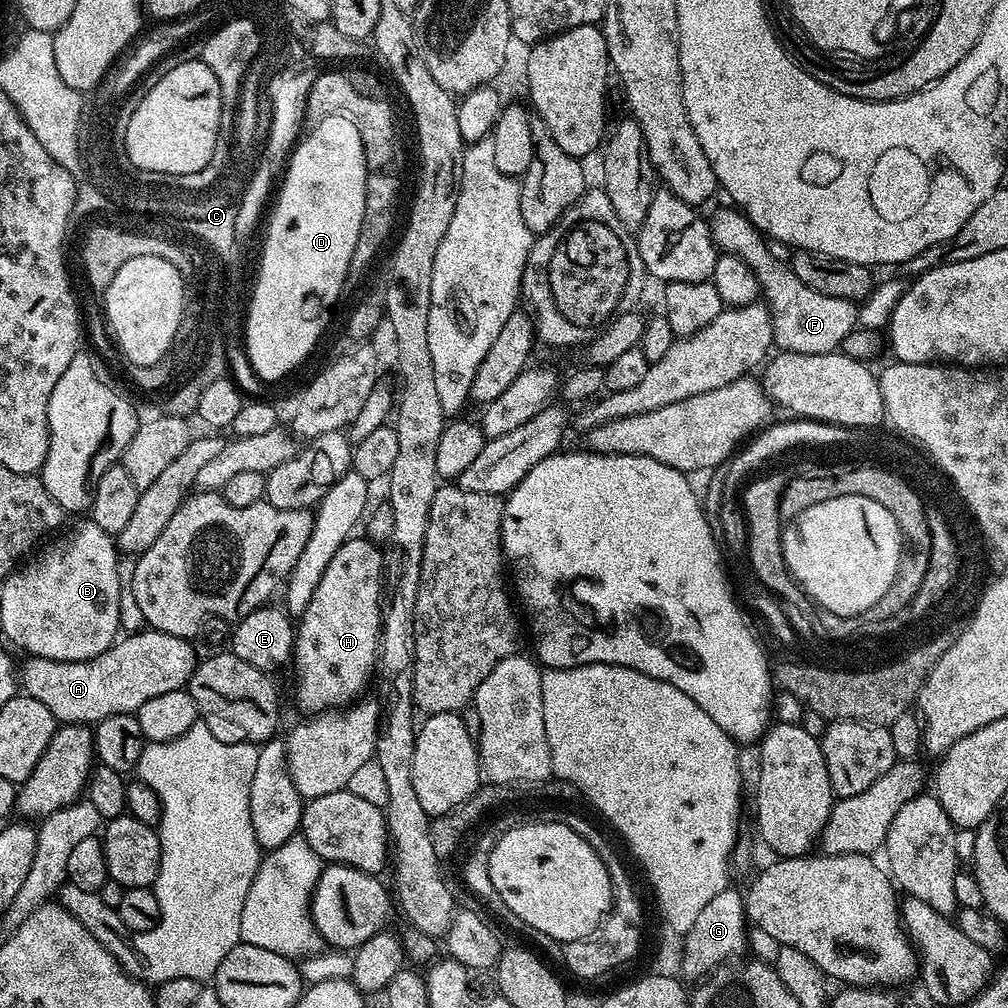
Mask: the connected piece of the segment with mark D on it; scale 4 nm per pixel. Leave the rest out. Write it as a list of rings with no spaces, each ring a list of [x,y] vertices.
[[[332,116],[326,118],[316,126],[318,131],[316,136],[309,133],[312,140],[300,148],[300,156],[294,157],[291,174],[286,174],[286,187],[284,187],[284,200],[280,200],[278,211],[266,220],[266,231],[263,233],[262,251],[260,259],[262,260],[262,275],[260,276],[260,287],[253,289],[252,300],[249,302],[252,308],[252,325],[244,328],[243,342],[247,347],[250,362],[253,364],[253,370],[257,372],[264,382],[278,381],[278,373],[284,372],[287,364],[294,364],[300,368],[300,356],[308,349],[311,339],[316,340],[316,333],[325,335],[326,326],[324,323],[328,320],[328,315],[332,312],[332,307],[336,304],[336,299],[341,299],[344,290],[344,279],[350,266],[350,258],[354,254],[354,242],[358,242],[358,230],[362,230],[362,214],[366,210],[366,182],[370,175],[370,170],[364,161],[364,151],[362,150],[362,138],[358,138],[358,126],[350,122],[350,118],[341,116]]]

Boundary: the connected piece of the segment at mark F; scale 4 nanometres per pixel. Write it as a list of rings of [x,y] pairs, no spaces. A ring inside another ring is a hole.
[[[735,207],[720,208],[710,216],[712,240],[721,253],[737,256],[750,266],[762,289],[763,303],[772,315],[772,339],[777,349],[794,354],[826,354],[837,351],[844,340],[858,327],[858,308],[846,298],[830,298],[810,290],[792,272],[787,263],[778,261],[767,249],[767,239]]]

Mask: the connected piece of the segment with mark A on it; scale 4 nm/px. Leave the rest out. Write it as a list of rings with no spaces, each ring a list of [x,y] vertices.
[[[141,630],[117,639],[104,653],[86,661],[52,661],[29,655],[25,664],[19,665],[18,684],[23,695],[42,702],[42,706],[46,706],[61,725],[94,726],[114,714],[135,714],[142,702],[150,702],[150,698],[158,698],[158,694],[170,694],[170,690],[184,688],[198,663],[198,655],[192,646],[192,640],[183,640],[174,634]]]

